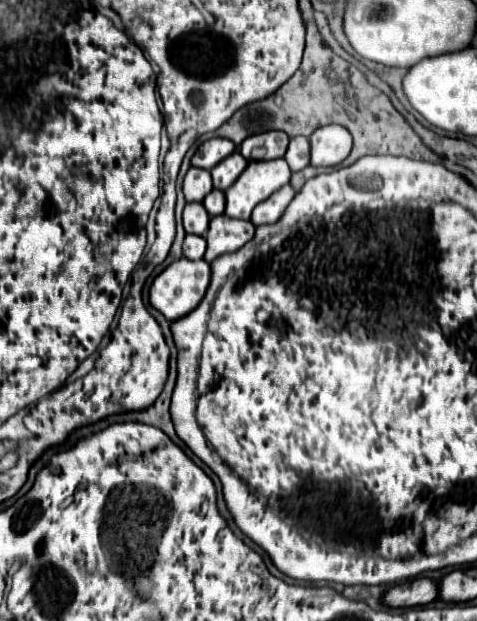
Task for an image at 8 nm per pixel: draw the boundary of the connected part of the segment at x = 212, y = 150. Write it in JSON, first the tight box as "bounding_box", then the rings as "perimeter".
{"bounding_box":[191,138,235,170],"perimeter":[[[211,138],[211,140],[205,140],[197,148],[191,164],[197,166],[197,168],[211,170],[213,166],[217,166],[223,158],[227,158],[233,152],[235,152],[235,144],[231,140],[227,140],[227,138]]]}

